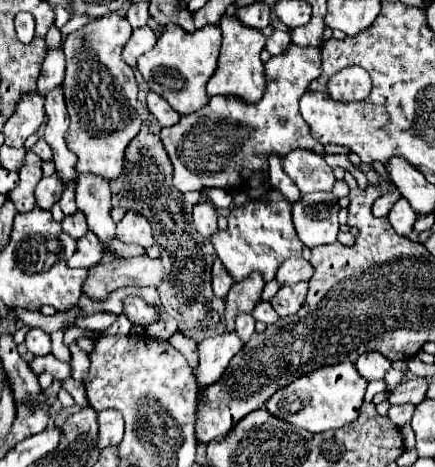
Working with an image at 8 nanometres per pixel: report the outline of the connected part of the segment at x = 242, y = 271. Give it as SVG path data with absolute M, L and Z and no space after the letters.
M272 187L266 201L246 201L242 207L234 207L228 215L228 229L216 231L210 237L218 259L224 263L234 281L246 279L252 271L260 271L266 281L272 281L286 259L302 257L304 245L300 243L292 223L292 205L292 201Z

